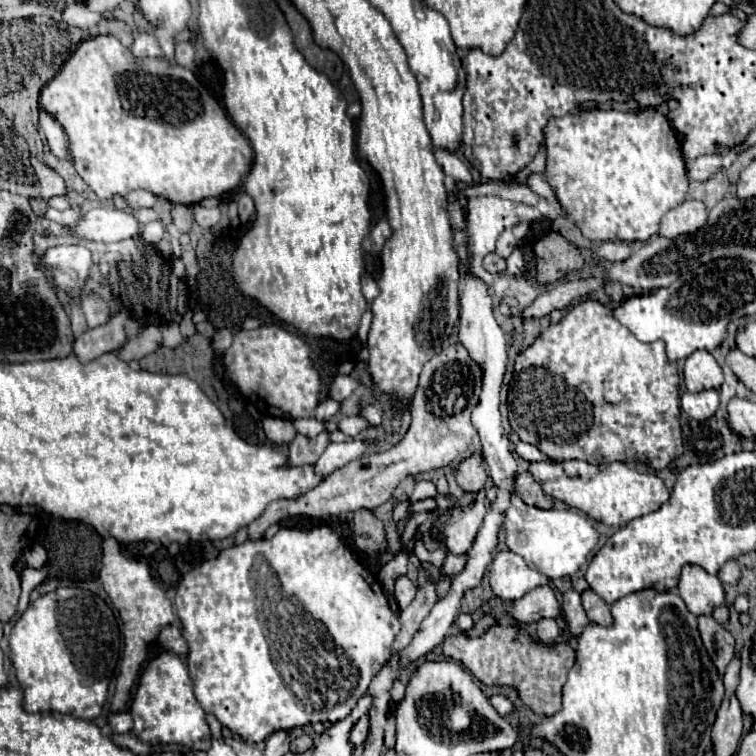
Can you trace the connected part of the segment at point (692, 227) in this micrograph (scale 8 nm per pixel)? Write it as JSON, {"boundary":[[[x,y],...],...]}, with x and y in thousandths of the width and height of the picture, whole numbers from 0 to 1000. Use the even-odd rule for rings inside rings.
{"boundary":[[[903,266],[877,284],[872,295],[872,311],[890,316],[898,308],[919,308],[925,300],[930,300],[933,292],[935,276],[927,266]]]}

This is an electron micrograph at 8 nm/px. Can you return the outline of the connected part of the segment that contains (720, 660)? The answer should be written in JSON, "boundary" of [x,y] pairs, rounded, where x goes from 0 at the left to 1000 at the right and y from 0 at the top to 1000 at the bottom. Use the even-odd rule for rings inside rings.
{"boundary":[[[927,813],[922,819],[925,819],[925,837],[927,837],[927,845],[930,845],[930,853],[938,864],[938,869],[940,869],[943,880],[948,882],[951,893],[956,893],[962,877],[972,866],[972,845],[940,813]]]}

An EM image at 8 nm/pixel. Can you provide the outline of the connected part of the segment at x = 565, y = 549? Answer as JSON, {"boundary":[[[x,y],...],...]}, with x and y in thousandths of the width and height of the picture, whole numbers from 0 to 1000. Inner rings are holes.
{"boundary":[[[684,655],[676,657],[676,671],[668,681],[671,724],[689,734],[697,747],[726,766],[739,766],[758,761],[784,731],[792,705],[782,694],[779,684],[755,673],[702,673]]]}

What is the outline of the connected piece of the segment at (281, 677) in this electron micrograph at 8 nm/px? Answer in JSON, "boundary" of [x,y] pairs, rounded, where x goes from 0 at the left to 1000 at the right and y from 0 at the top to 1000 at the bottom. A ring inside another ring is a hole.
{"boundary":[[[422,694],[409,702],[401,700],[369,700],[358,713],[348,716],[332,716],[327,713],[319,721],[308,721],[295,726],[284,739],[271,742],[261,753],[253,753],[250,758],[242,761],[234,787],[231,787],[231,806],[242,827],[242,843],[250,853],[250,866],[247,866],[247,880],[255,896],[255,914],[271,938],[271,943],[284,943],[292,959],[303,962],[308,970],[321,975],[324,980],[345,983],[356,972],[372,967],[372,964],[390,964],[401,962],[403,956],[419,956],[419,954],[451,954],[456,951],[464,938],[470,935],[472,925],[485,917],[485,909],[493,898],[493,893],[512,877],[517,866],[517,851],[522,840],[528,837],[528,819],[520,813],[515,806],[512,790],[501,774],[501,769],[488,763],[491,758],[478,750],[464,729],[454,721],[448,708],[435,697],[435,694]]]}

